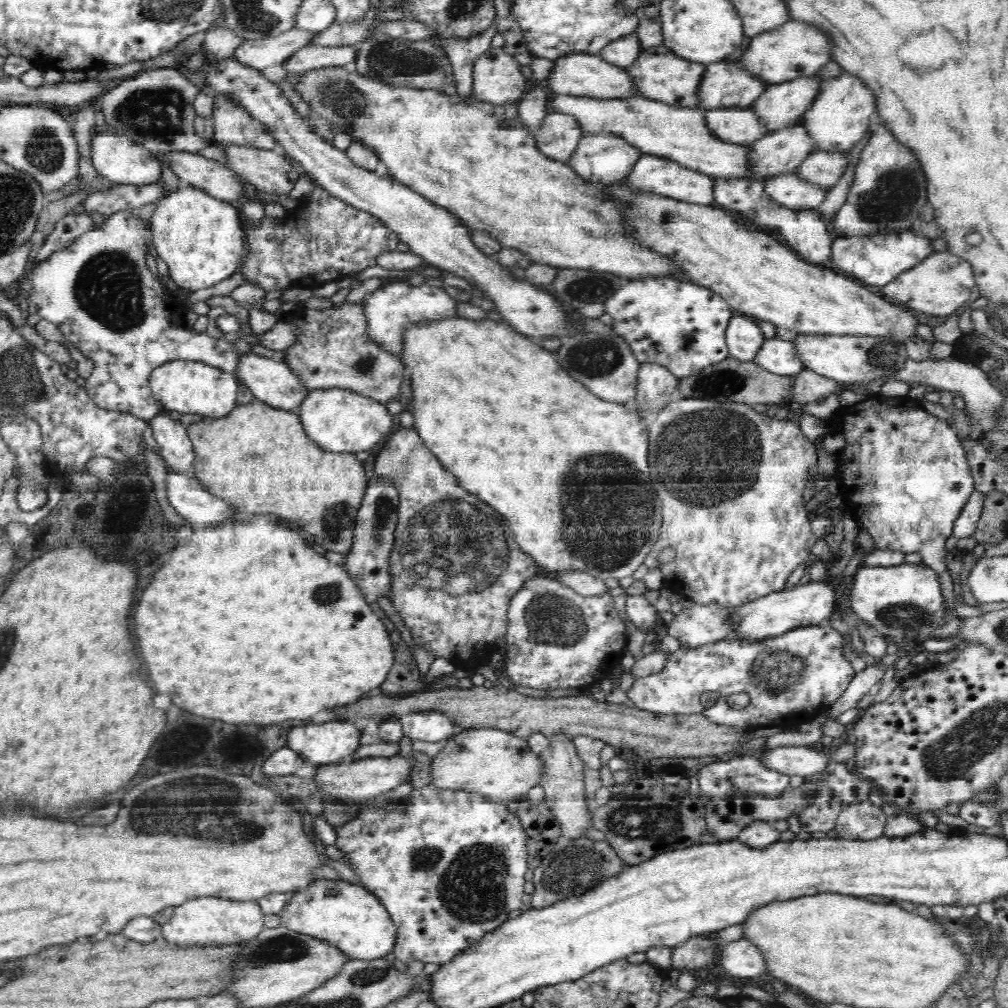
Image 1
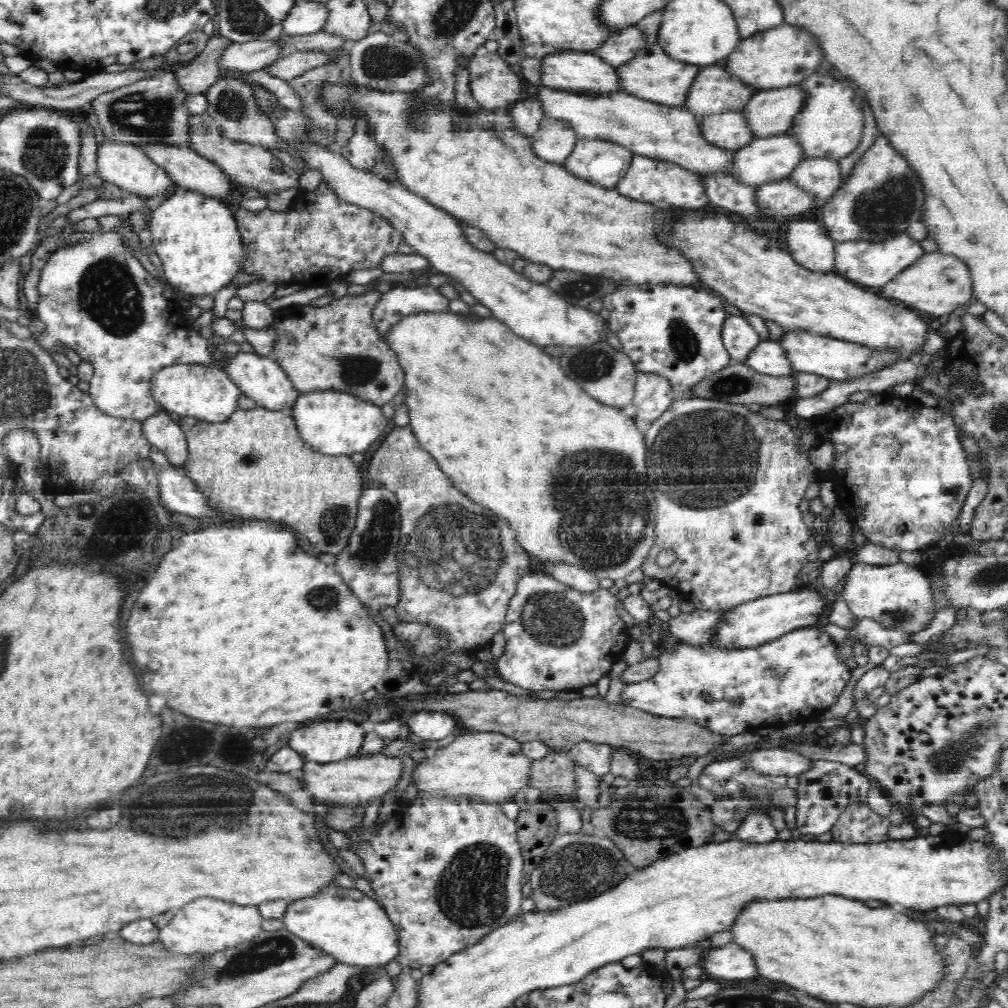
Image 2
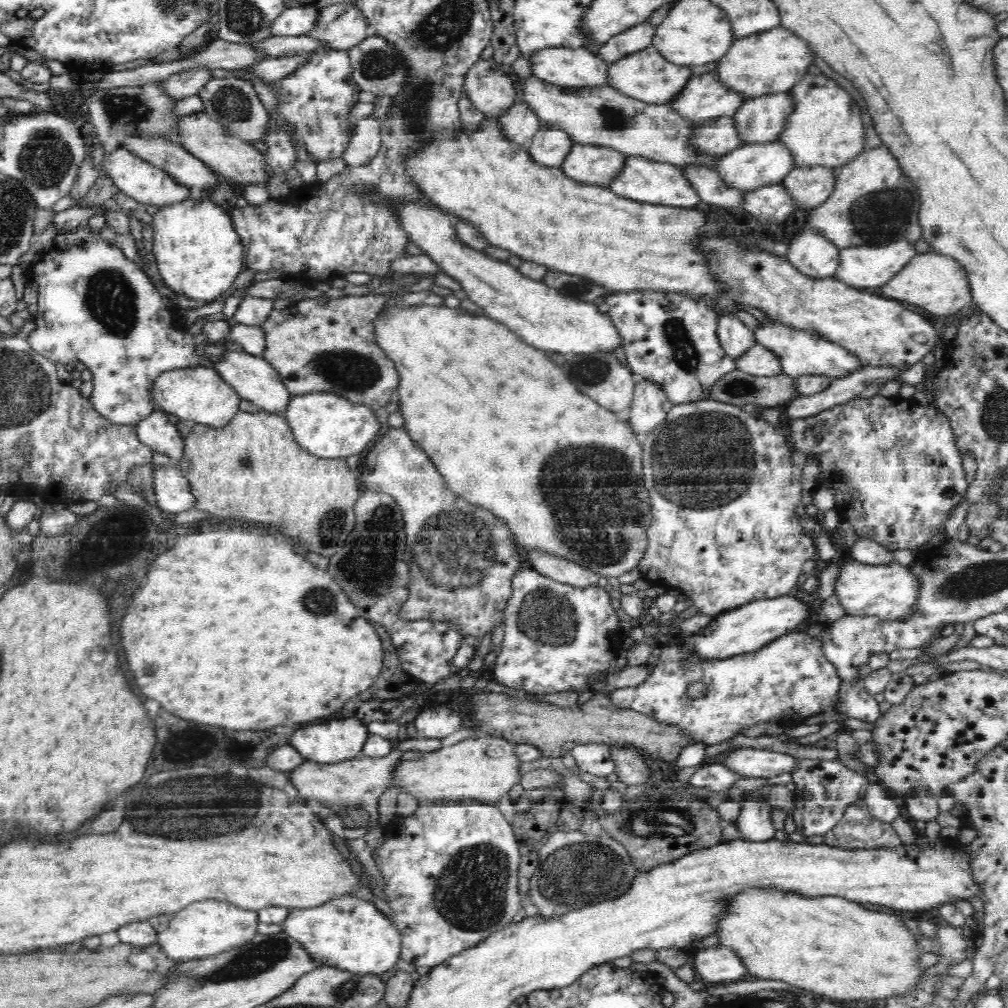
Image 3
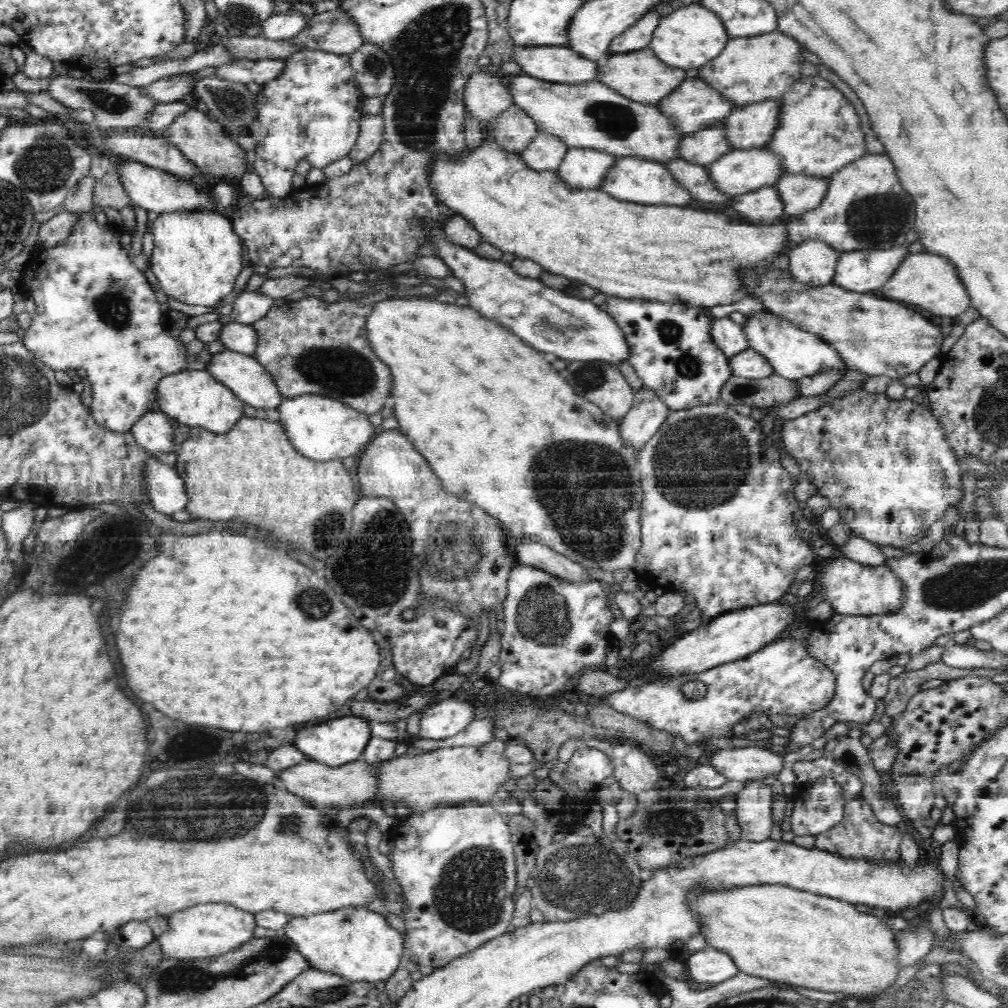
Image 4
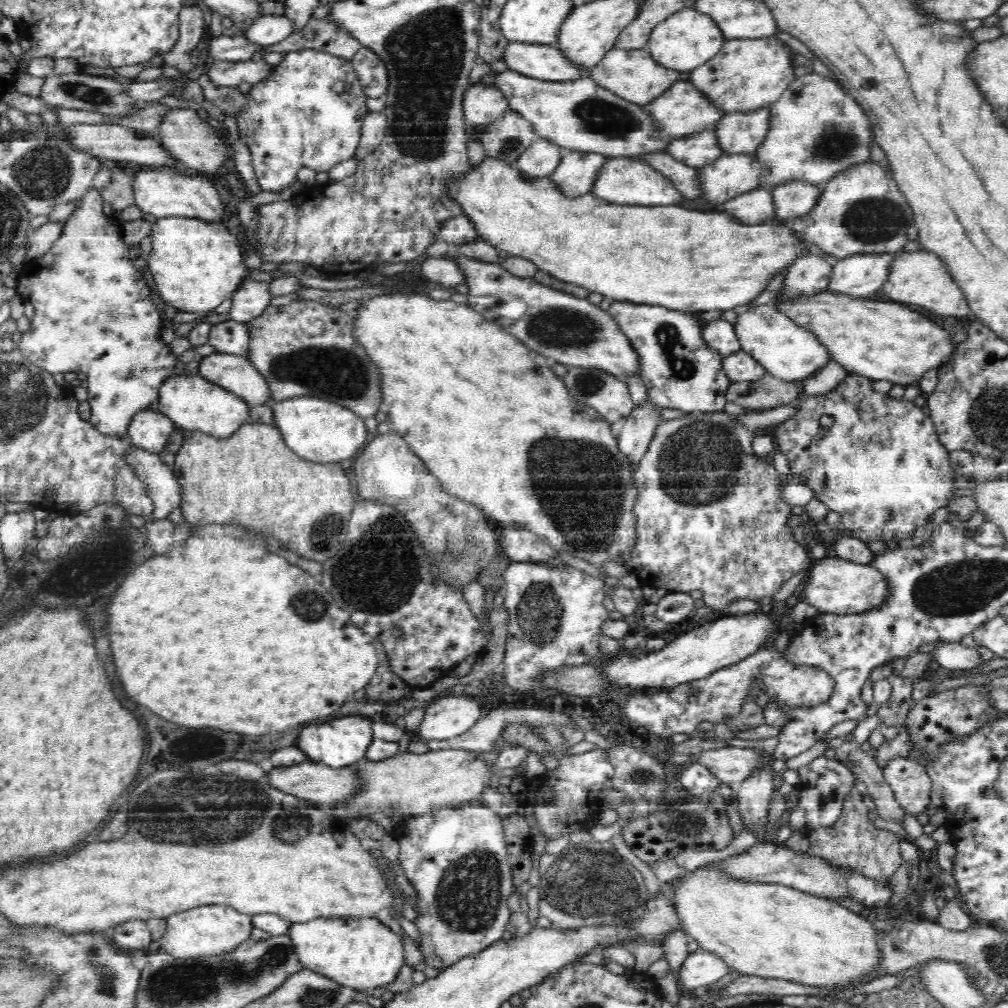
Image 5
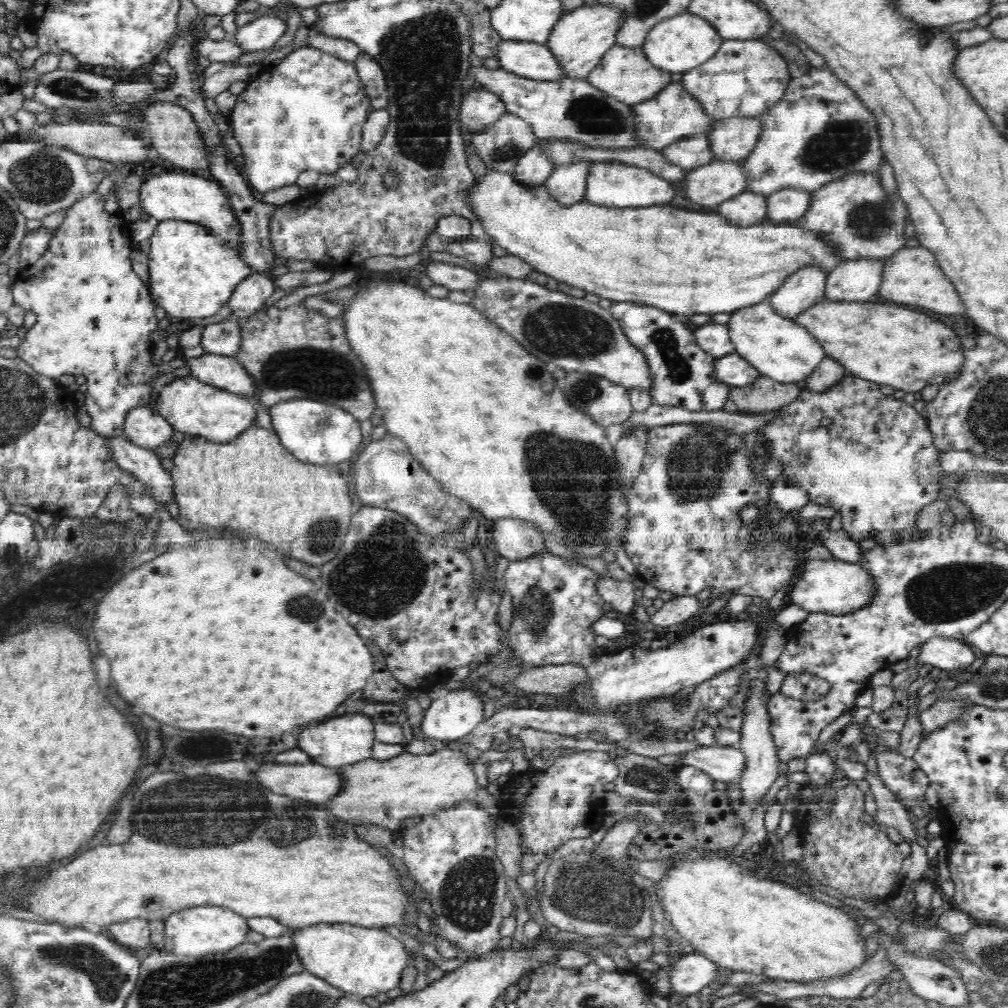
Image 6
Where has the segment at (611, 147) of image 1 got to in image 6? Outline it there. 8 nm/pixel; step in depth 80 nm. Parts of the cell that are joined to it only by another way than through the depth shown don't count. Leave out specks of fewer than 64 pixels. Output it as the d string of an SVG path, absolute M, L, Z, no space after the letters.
M584 158L564 162L556 167L544 182L548 190L562 204L580 202L586 196L588 177L597 160Z

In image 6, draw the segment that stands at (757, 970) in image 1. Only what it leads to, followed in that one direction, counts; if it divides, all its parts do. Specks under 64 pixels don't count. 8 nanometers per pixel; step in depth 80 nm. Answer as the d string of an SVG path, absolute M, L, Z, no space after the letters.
M702 952L687 954L677 961L671 971L672 990L687 996L713 986L720 976L719 966Z

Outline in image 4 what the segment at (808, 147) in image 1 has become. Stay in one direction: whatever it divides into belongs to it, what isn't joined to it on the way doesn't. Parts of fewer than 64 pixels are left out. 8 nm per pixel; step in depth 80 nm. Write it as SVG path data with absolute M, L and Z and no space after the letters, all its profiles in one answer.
M769 145L732 149L728 154L718 157L716 162L711 162L708 169L715 183L724 192L736 195L754 191L763 186L772 186L780 180L782 175L786 174L783 158Z

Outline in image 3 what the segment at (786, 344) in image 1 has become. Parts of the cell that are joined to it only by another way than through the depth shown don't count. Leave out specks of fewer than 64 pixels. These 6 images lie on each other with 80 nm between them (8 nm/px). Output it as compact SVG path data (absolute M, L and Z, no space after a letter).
M757 342L745 355L736 359L736 366L758 376L776 376L784 373L780 354L770 346Z

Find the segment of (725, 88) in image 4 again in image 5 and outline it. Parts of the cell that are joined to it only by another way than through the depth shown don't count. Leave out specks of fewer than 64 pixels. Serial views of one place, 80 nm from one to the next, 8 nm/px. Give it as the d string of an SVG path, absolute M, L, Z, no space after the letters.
M776 34L726 39L717 55L690 72L689 80L704 90L717 106L725 107L725 112L744 112L776 102L789 89L797 80L793 66L796 54Z

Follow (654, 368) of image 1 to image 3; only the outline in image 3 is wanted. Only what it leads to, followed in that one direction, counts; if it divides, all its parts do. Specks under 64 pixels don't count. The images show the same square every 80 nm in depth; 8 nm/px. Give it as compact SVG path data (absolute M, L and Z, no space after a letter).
M639 377L636 380L628 423L633 424L634 432L650 433L667 416L673 402L667 392L655 380Z

